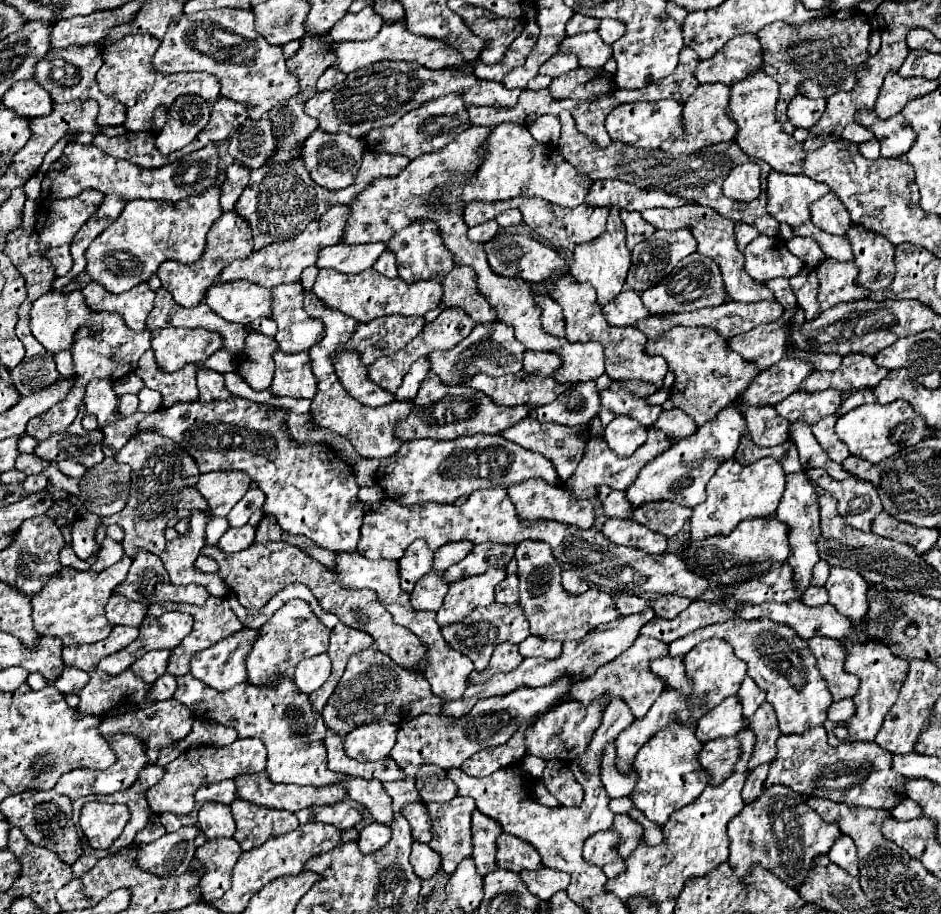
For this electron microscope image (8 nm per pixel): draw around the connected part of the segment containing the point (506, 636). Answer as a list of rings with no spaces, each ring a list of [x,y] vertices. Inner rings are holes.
[[[490,604],[484,608],[474,608],[462,622],[454,622],[448,626],[442,626],[442,636],[448,642],[450,648],[458,650],[460,654],[468,656],[476,670],[484,670],[490,662],[490,656],[494,652],[494,648],[502,642],[512,642],[512,644],[520,644],[522,640],[526,640],[530,636],[528,632],[528,622],[522,614],[522,608],[518,604]]]

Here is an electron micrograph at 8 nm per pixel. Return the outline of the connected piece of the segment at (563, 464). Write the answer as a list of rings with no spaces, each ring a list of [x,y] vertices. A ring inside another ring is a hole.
[[[526,416],[516,426],[510,426],[508,430],[504,430],[502,436],[510,442],[516,442],[518,446],[522,446],[526,450],[532,450],[532,452],[538,452],[538,454],[546,456],[554,464],[558,476],[566,482],[566,478],[570,478],[570,474],[576,470],[578,462],[582,460],[586,442],[590,438],[590,432],[588,432],[588,426],[568,428],[568,426],[552,424],[552,422],[538,422],[534,416]]]

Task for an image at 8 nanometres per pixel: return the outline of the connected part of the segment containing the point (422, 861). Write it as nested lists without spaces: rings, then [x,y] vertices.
[[[412,844],[412,854],[410,854],[410,862],[414,866],[414,872],[418,878],[428,880],[432,878],[438,868],[440,868],[440,858],[438,854],[434,854],[434,850],[430,850],[428,844]]]

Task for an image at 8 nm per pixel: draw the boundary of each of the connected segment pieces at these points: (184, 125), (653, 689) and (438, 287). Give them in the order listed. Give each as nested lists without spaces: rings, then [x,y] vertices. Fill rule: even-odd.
[[[184,94],[168,108],[164,128],[156,136],[156,148],[162,154],[176,152],[192,142],[206,126],[210,118],[210,104],[202,96]]]
[[[640,636],[622,656],[618,656],[614,662],[602,666],[592,678],[586,678],[584,682],[578,680],[570,688],[570,694],[564,698],[564,702],[576,700],[576,702],[582,702],[584,706],[588,706],[602,694],[608,694],[612,698],[618,696],[628,704],[634,718],[642,718],[650,710],[654,700],[662,694],[662,682],[658,682],[658,678],[654,678],[654,674],[650,674],[650,662],[654,658],[658,658],[658,654],[666,654],[666,650],[668,650],[668,646],[664,642],[658,642],[656,638]]]
[[[320,270],[314,294],[332,310],[354,318],[356,322],[370,322],[380,316],[400,314],[400,316],[424,316],[428,310],[436,308],[442,300],[442,284],[432,280],[404,282],[402,278],[386,278],[376,270],[364,270],[360,274],[342,274],[338,270]]]

